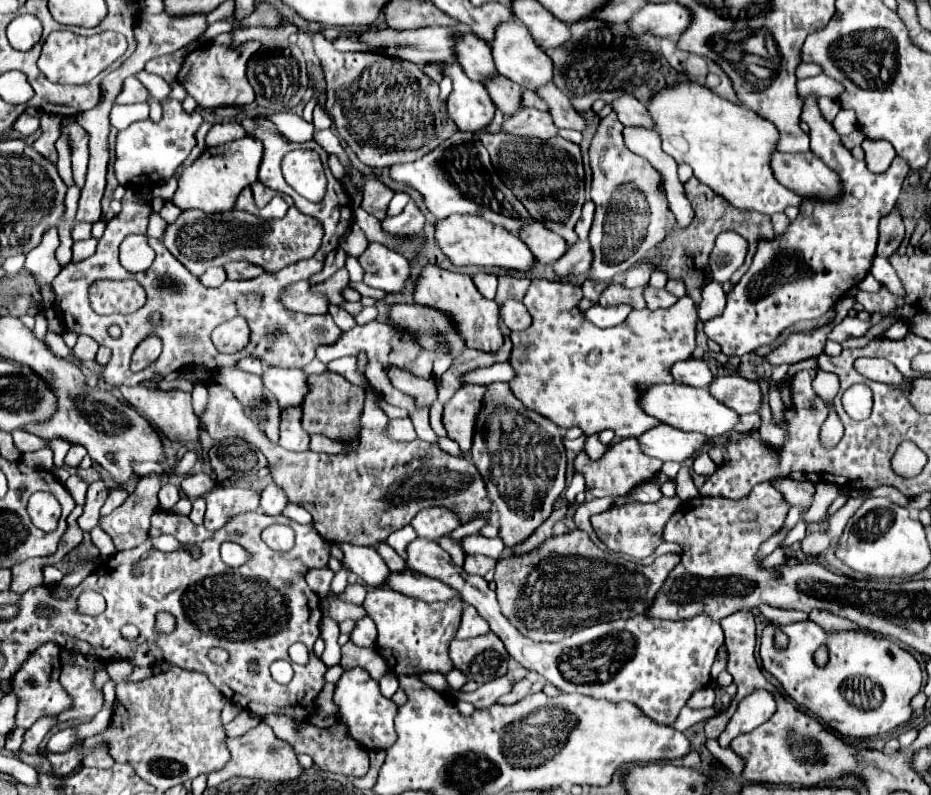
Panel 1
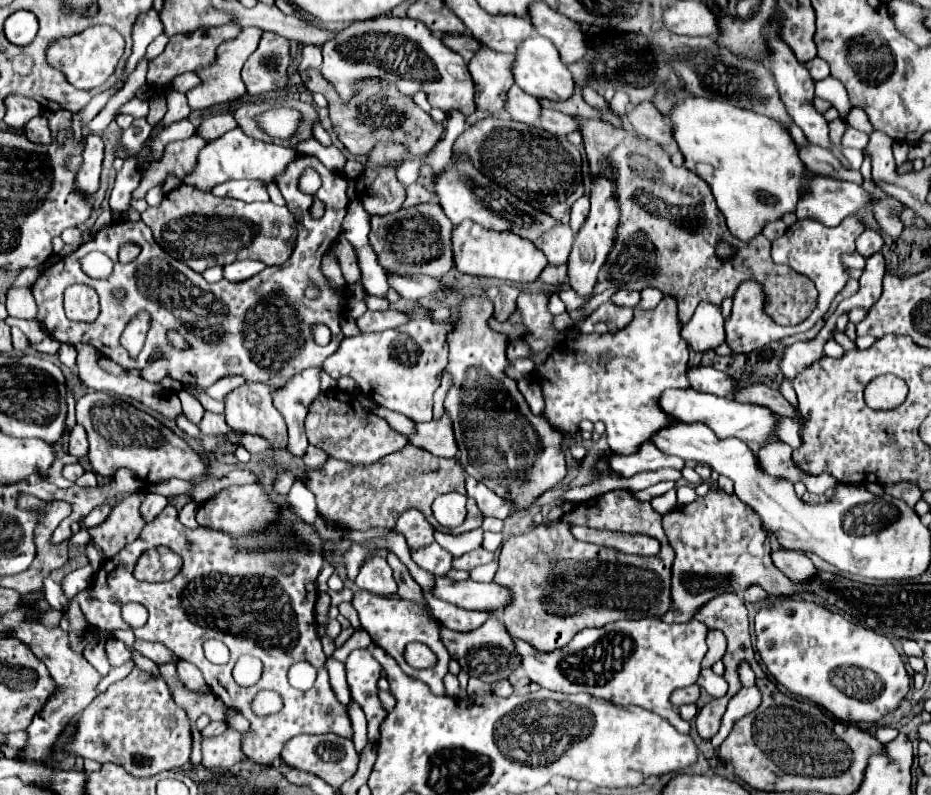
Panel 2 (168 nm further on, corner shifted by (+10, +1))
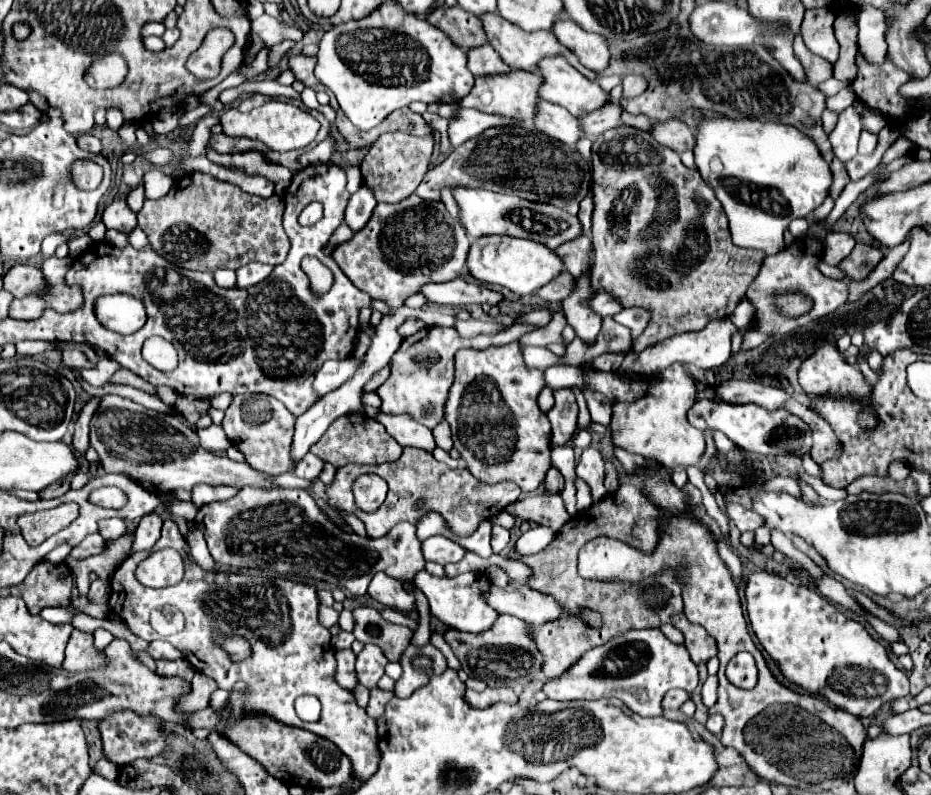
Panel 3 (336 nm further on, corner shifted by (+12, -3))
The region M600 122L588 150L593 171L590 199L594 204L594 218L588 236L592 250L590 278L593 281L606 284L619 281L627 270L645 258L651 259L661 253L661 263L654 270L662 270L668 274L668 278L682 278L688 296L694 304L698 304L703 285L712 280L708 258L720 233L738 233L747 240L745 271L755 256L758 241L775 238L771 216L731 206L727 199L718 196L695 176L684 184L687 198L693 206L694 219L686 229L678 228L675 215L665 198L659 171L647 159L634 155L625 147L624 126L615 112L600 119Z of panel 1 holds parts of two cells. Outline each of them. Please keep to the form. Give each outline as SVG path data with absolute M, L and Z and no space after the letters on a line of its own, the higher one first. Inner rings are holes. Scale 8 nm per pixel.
M615 112L600 122L588 150L593 171L590 199L594 204L588 242L592 250L590 278L607 284L623 279L627 270L648 258L678 222L665 198L659 171L647 159L634 155L625 147L624 126Z
M695 176L691 177L684 186L687 198L689 198L689 202L693 206L694 219L686 229L680 229L676 225L669 230L669 235L664 238L656 250L648 255L648 258L654 258L661 253L661 263L654 270L662 270L668 274L668 278L682 278L687 286L688 296L693 299L694 304L698 304L700 303L703 285L712 280L708 269L708 258L720 233L738 233L743 239L747 240L748 251L745 271L747 271L753 256L755 256L758 241L772 240L776 234L773 229L771 216L754 210L739 210L738 207L731 206L727 199L723 198L723 196L718 196L716 192L711 190L711 187L700 183Z

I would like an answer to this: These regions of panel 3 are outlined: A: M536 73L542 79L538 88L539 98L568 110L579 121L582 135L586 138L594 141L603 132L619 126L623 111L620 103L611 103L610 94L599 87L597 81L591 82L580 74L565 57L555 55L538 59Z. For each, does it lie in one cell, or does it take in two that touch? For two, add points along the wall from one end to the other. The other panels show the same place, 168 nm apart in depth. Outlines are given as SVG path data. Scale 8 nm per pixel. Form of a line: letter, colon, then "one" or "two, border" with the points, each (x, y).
A: two, border (609, 102), (605, 102), (595, 109), (576, 117)

